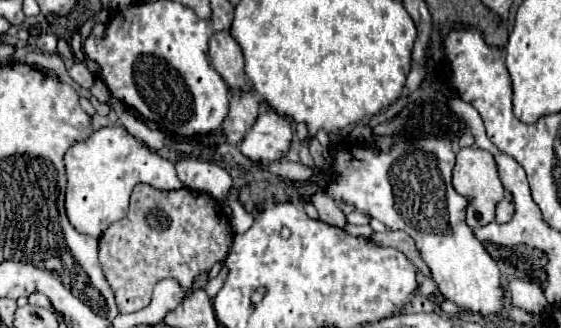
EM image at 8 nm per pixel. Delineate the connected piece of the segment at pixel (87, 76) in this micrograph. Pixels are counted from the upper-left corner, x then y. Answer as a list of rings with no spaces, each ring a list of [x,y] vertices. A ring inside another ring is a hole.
[[[75,62],[71,68],[69,68],[69,76],[83,88],[91,88],[93,86],[93,74],[89,72],[89,68],[81,62]]]

